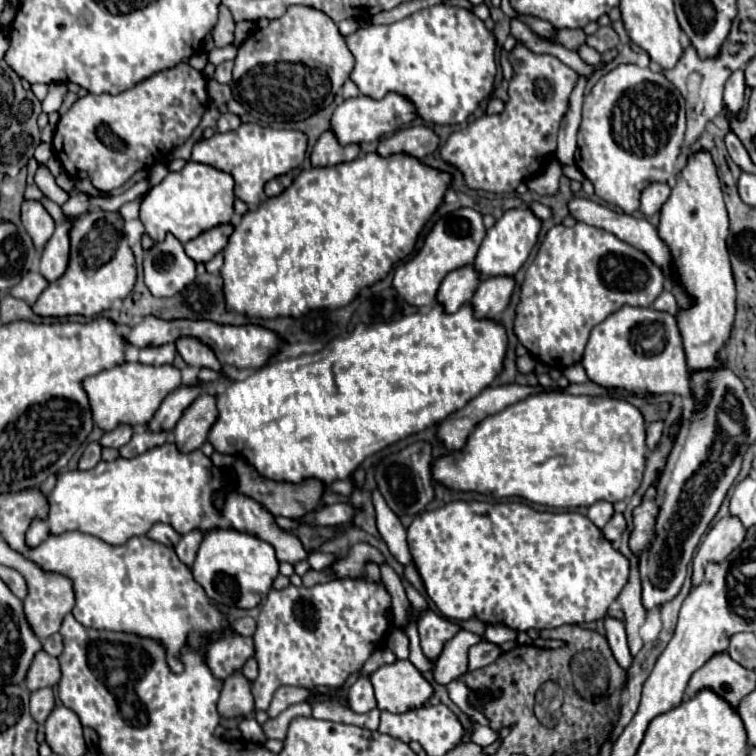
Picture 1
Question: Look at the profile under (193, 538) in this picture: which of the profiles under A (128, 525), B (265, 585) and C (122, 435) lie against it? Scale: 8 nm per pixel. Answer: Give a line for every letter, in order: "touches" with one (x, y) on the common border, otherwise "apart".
A: touches (194, 529)
B: touches (197, 551)
C: apart

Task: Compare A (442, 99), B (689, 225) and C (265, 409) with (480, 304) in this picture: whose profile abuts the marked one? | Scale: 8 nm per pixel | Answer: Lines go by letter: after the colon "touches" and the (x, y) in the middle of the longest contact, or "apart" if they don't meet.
A: apart
B: apart
C: touches (479, 318)

